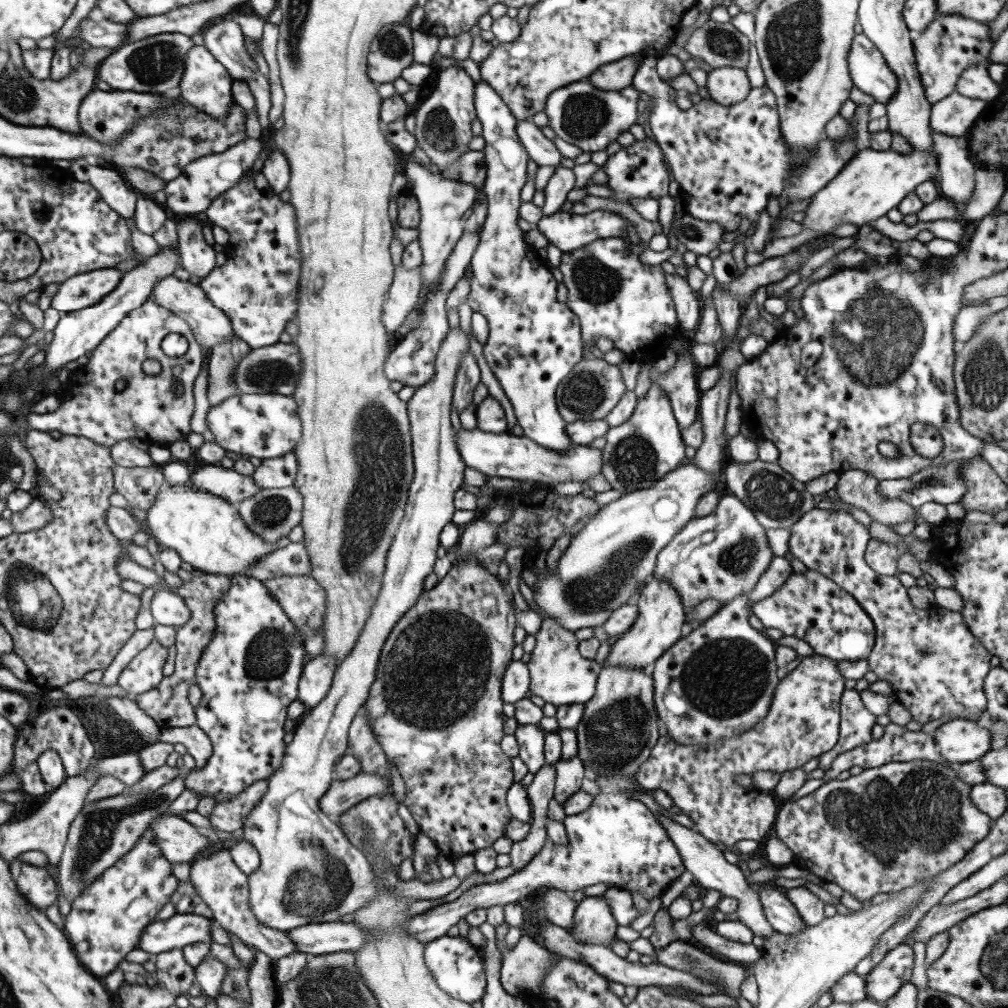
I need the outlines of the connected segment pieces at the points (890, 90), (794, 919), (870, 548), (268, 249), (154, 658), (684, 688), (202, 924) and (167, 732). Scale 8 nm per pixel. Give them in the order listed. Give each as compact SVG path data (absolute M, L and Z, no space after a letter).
M864 33L856 34L853 38L847 61L856 88L870 94L880 104L886 104L894 96L897 89L896 75Z
M771 882L760 885L759 898L766 920L774 930L782 934L795 935L808 927L782 889L773 886Z
M871 538L865 550L865 561L870 568L882 576L895 576L898 573L897 564L902 551L892 543L884 543Z
M252 169L242 176L238 184L220 194L202 216L212 225L226 230L229 241L225 246L228 254L226 264L199 280L198 286L206 293L212 304L226 314L236 336L252 349L256 349L276 344L280 334L285 331L286 323L291 319L295 320L299 305L298 283L303 254L299 247L294 208L288 202L282 202L279 194L272 192L273 188L264 178L262 171L256 172L254 176L250 176L250 173Z
M154 640L124 668L117 685L132 697L156 689L165 679L163 666L168 658L167 652L162 644Z
M749 593L741 594L734 600L731 600L726 605L722 605L720 611L712 617L706 618L700 625L694 627L694 630L689 636L679 639L660 659L656 660L655 665L650 670L650 676L654 680L654 706L658 713L660 721L664 722L664 726L668 729L668 735L672 740L680 745L693 745L698 749L706 749L708 745L716 743L716 740L727 738L730 736L737 736L739 733L746 732L754 728L770 710L770 703L772 696L776 691L779 679L777 676L778 666L775 660L775 643L770 640L765 632L754 630L749 624L751 610L749 606Z
M175 913L167 920L153 920L144 930L137 948L151 955L183 949L194 943L213 943L211 933L213 919L195 913Z
M197 724L187 727L174 727L161 729L158 742L168 744L183 744L189 748L195 759L196 769L202 768L209 763L212 757L211 738Z

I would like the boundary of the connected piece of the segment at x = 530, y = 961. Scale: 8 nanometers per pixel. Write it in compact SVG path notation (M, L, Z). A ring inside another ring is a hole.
M523 934L517 942L513 950L509 950L505 941L497 940L496 947L503 955L503 964L500 968L500 984L506 993L516 996L521 989L526 989L526 992L538 993L543 978L555 965L556 959L553 954L544 948L540 943L533 940L528 934Z

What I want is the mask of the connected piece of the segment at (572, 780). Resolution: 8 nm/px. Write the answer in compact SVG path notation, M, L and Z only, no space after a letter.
M578 756L560 760L556 766L555 799L562 805L567 798L580 790L584 777L584 765Z

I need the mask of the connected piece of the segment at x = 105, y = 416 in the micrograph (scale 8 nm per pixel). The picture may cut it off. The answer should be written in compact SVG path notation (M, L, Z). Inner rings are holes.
M154 299L144 301L136 310L130 311L112 332L93 350L90 358L82 361L81 367L64 374L59 386L58 397L60 408L50 414L30 414L26 424L34 431L59 430L64 435L85 436L96 444L114 446L121 440L137 438L148 444L161 444L169 447L175 442L187 440L190 431L190 420L194 414L194 382L191 377L199 372L204 351L195 339L190 325L171 310L161 307ZM168 334L180 334L188 339L189 347L184 356L172 358L166 356L161 344ZM148 358L155 358L161 363L161 371L157 375L147 375L142 371L142 362ZM182 365L185 377L176 379L172 373L174 366ZM125 379L127 383L123 390L118 391L116 382Z

